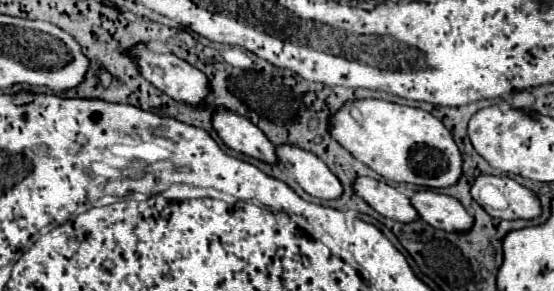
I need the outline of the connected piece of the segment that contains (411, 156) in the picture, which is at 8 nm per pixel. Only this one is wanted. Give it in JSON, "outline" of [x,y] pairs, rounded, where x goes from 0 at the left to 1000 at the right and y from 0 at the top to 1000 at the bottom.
{"outline":[[[682,337],[625,344],[617,371],[596,392],[592,433],[614,502],[697,619],[740,625],[765,646],[805,646],[816,639],[834,591],[830,522],[816,460],[787,399],[758,371]]]}

